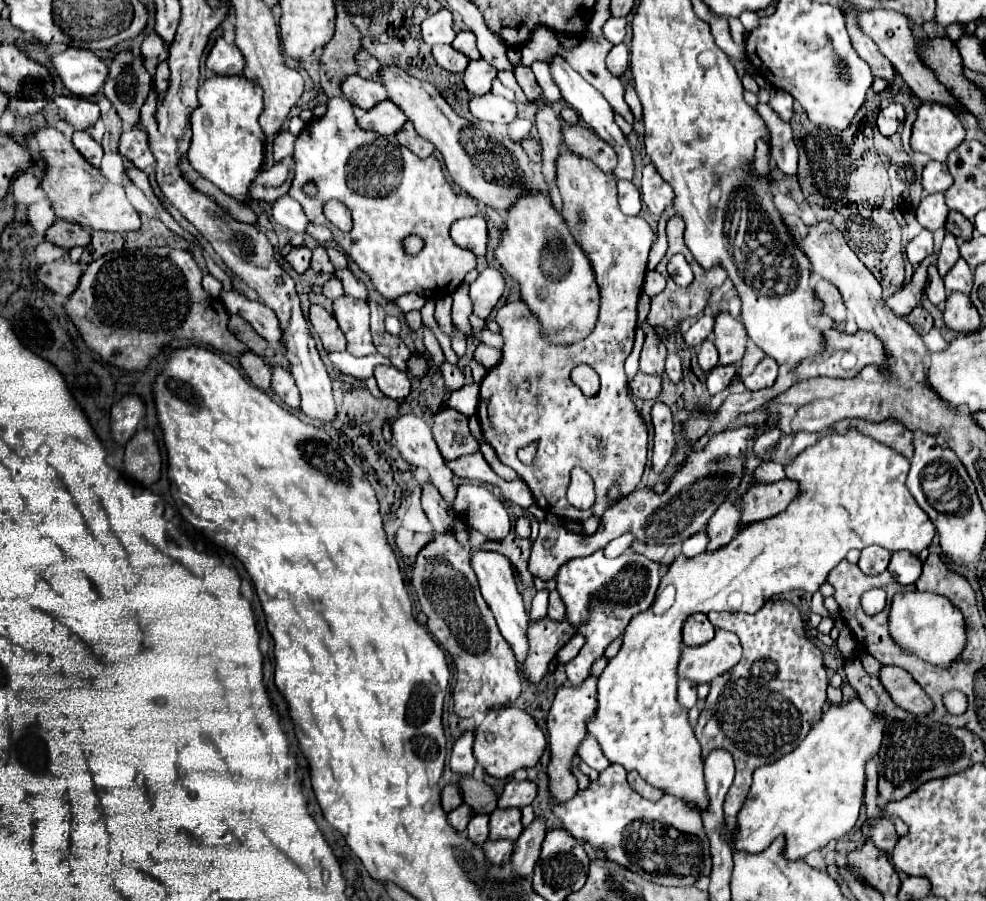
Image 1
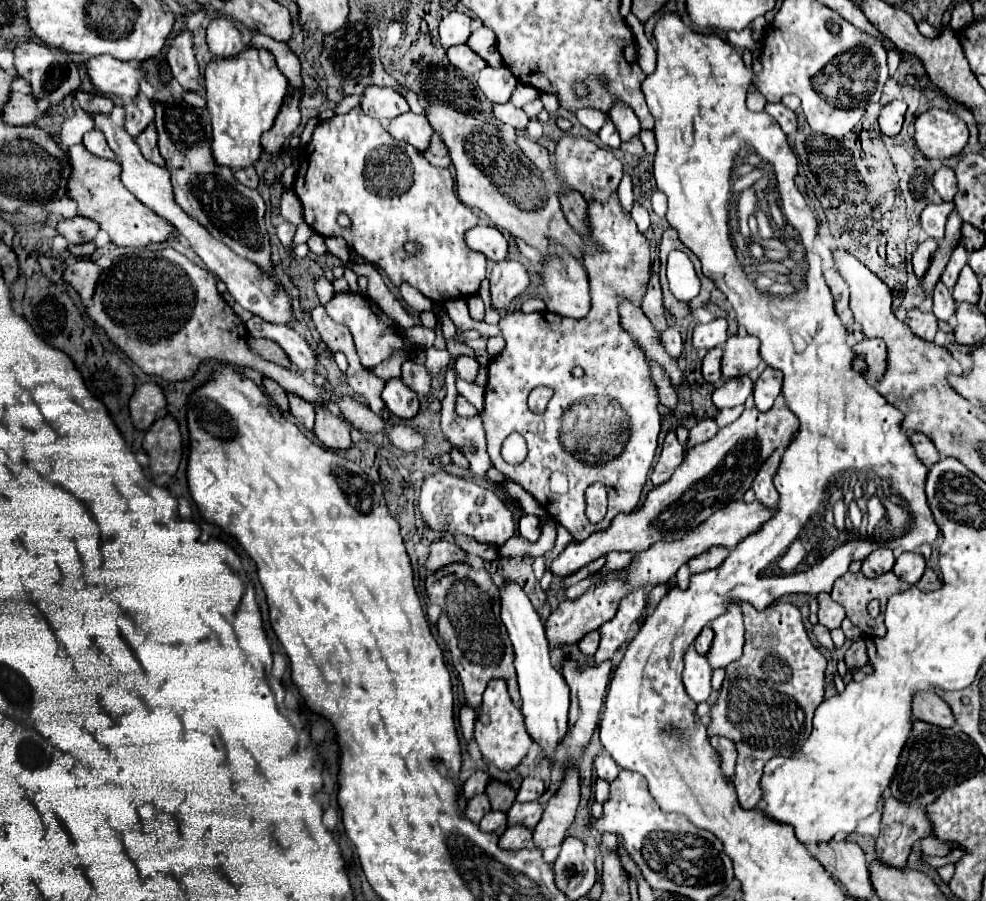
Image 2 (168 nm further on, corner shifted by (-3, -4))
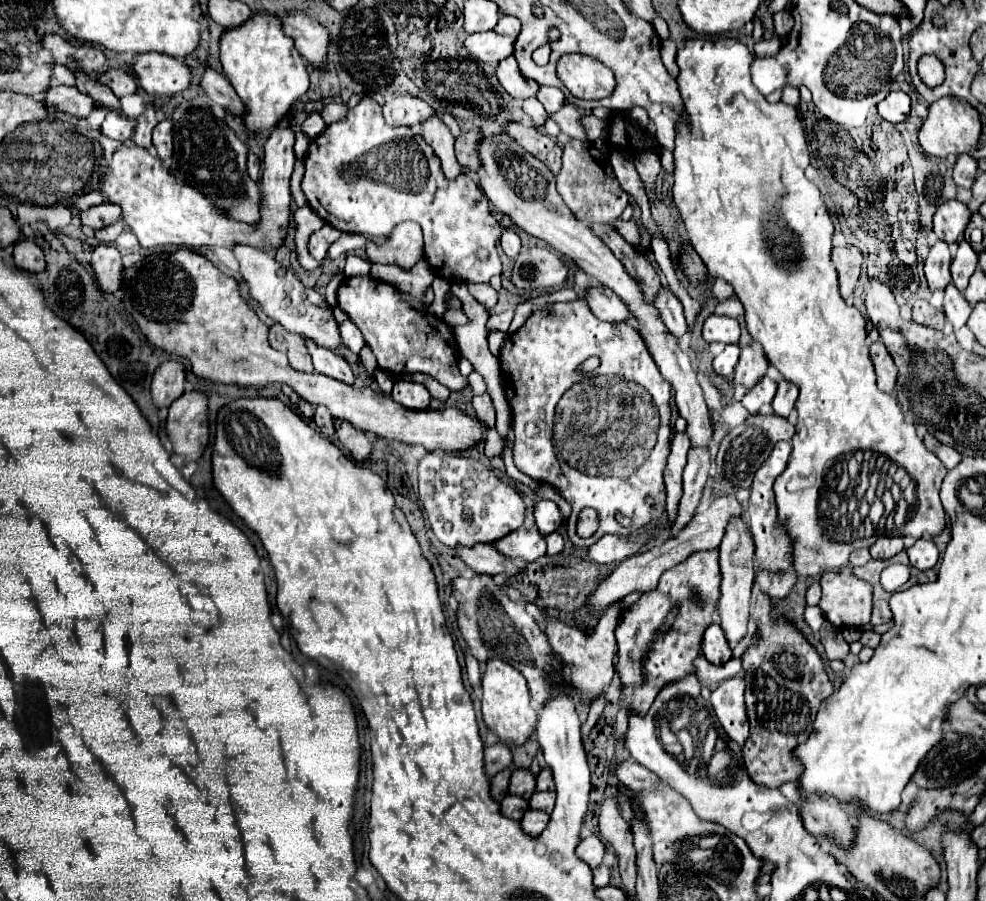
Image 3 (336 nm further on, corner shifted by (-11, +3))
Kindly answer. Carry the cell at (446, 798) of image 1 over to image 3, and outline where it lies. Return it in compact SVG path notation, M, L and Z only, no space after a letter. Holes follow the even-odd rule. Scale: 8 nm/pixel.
M495 743L491 747L485 747L485 771L487 771L487 777L495 777L499 771L507 769L509 765L511 765L509 745Z

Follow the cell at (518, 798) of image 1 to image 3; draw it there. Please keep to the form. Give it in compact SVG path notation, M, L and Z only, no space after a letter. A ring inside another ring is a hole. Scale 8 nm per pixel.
M541 769L537 775L537 791L553 791L553 777L549 769Z

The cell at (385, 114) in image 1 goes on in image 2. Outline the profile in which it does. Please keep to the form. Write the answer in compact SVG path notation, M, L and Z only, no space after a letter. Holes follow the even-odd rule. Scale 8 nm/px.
M407 112L407 114L391 120L389 134L397 140L403 140L403 142L415 146L419 152L425 152L427 144L431 142L431 136L435 132L425 116L417 116L413 112Z

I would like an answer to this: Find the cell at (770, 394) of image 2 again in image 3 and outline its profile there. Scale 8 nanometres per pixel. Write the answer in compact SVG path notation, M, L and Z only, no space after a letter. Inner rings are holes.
M779 379L777 381L777 393L775 393L773 401L771 401L773 411L777 415L781 415L781 417L787 417L789 411L793 409L793 405L795 405L797 395L799 395L799 389L795 387L795 383L785 381L785 379Z

